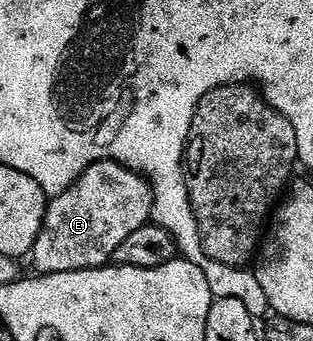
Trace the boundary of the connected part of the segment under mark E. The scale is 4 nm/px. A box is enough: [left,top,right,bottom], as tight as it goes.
[31,160,153,276]

